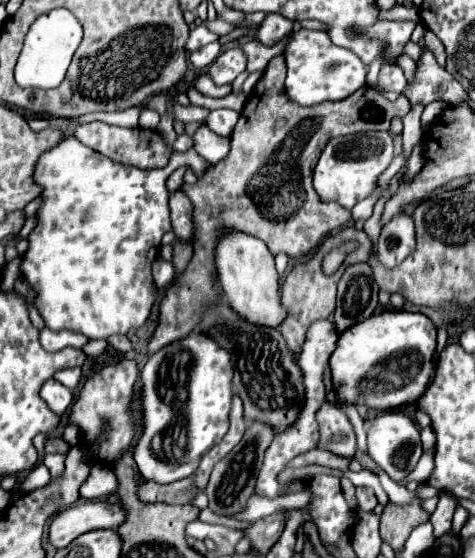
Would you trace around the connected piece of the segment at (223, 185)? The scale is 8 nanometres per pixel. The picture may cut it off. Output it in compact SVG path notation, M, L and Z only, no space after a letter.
M274 56L268 62L254 92L246 100L240 120L230 136L228 156L216 164L210 164L204 170L204 174L196 180L196 184L182 184L182 192L194 204L194 226L196 226L194 258L190 260L184 274L166 290L160 302L158 326L150 336L148 356L172 344L174 340L186 338L198 324L200 314L204 312L204 304L210 304L214 302L214 296L216 298L220 296L220 290L214 284L216 280L214 244L222 234L222 230L242 230L250 236L256 236L264 240L264 244L272 254L284 252L290 258L300 258L308 254L326 238L326 234L340 230L350 222L350 212L346 208L338 204L324 204L312 188L312 168L318 160L318 154L324 150L330 138L362 132L362 130L386 130L386 126L390 126L390 120L394 116L402 118L410 110L410 102L406 100L406 96L400 96L396 102L390 102L382 96L382 90L378 86L362 86L358 92L350 94L346 100L338 100L338 102L328 100L326 104L302 108L300 104L290 104L290 98L286 96L286 88L284 88L284 78L286 78L286 58Z

